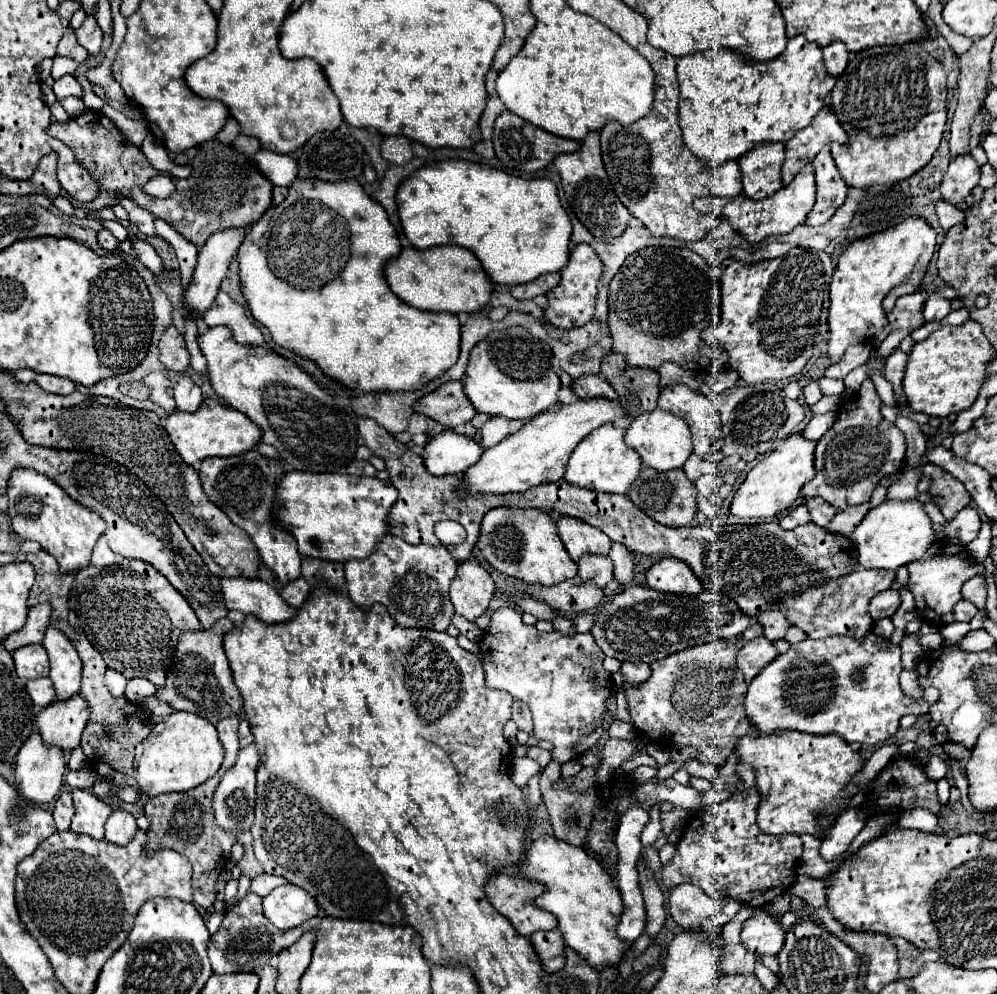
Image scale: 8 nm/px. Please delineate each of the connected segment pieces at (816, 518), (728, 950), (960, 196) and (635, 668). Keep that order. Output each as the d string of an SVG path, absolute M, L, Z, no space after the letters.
M813 497L813 499L807 499L805 501L809 513L811 513L811 521L817 523L819 527L827 527L831 523L831 519L835 517L837 509L833 509L833 505L821 501L819 497Z
M743 905L739 913L723 926L725 948L721 957L721 969L725 975L743 975L753 973L755 955L749 953L741 943L739 936L745 919L753 915L753 909L749 905Z
M971 155L955 157L941 183L945 201L963 203L965 197L977 187L977 177L981 177L981 165L977 165Z
M623 663L621 675L625 677L623 685L627 685L627 687L641 685L651 677L651 667L647 663Z

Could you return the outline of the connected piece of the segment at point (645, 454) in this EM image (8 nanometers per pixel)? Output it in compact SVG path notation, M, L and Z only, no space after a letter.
M655 409L651 413L643 413L635 421L631 421L631 425L627 427L625 443L639 453L643 465L653 467L657 471L681 469L685 465L687 457L693 451L689 425L685 425L685 421L681 421L681 417L677 417L673 413L667 413L663 409Z

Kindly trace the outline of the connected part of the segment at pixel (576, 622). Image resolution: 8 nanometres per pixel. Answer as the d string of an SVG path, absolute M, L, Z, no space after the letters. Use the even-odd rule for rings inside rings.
M577 615L573 619L573 629L577 633L587 633L591 629L591 623L593 623L593 615Z

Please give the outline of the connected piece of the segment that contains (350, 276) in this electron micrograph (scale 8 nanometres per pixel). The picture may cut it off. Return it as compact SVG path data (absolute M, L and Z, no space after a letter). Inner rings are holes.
M349 179L349 181L337 181L337 183L327 183L327 181L293 181L289 187L289 195L283 199L281 205L277 207L269 207L263 217L253 223L249 227L249 233L243 241L243 245L239 247L239 277L241 277L241 291L243 297L249 305L251 315L263 323L273 341L277 345L281 345L283 349L297 353L299 357L305 357L309 361L313 361L325 377L341 383L347 389L359 389L365 393L377 393L377 391L387 391L387 393L395 393L395 391L413 391L423 387L421 383L429 383L437 377L441 377L441 373L445 373L449 367L455 365L457 357L459 357L459 321L455 315L451 313L433 313L433 311L419 311L407 303L403 303L401 299L397 299L387 281L383 279L383 269L385 261L395 257L399 253L399 239L395 235L395 229L391 227L385 209L373 201L361 187L359 181Z

